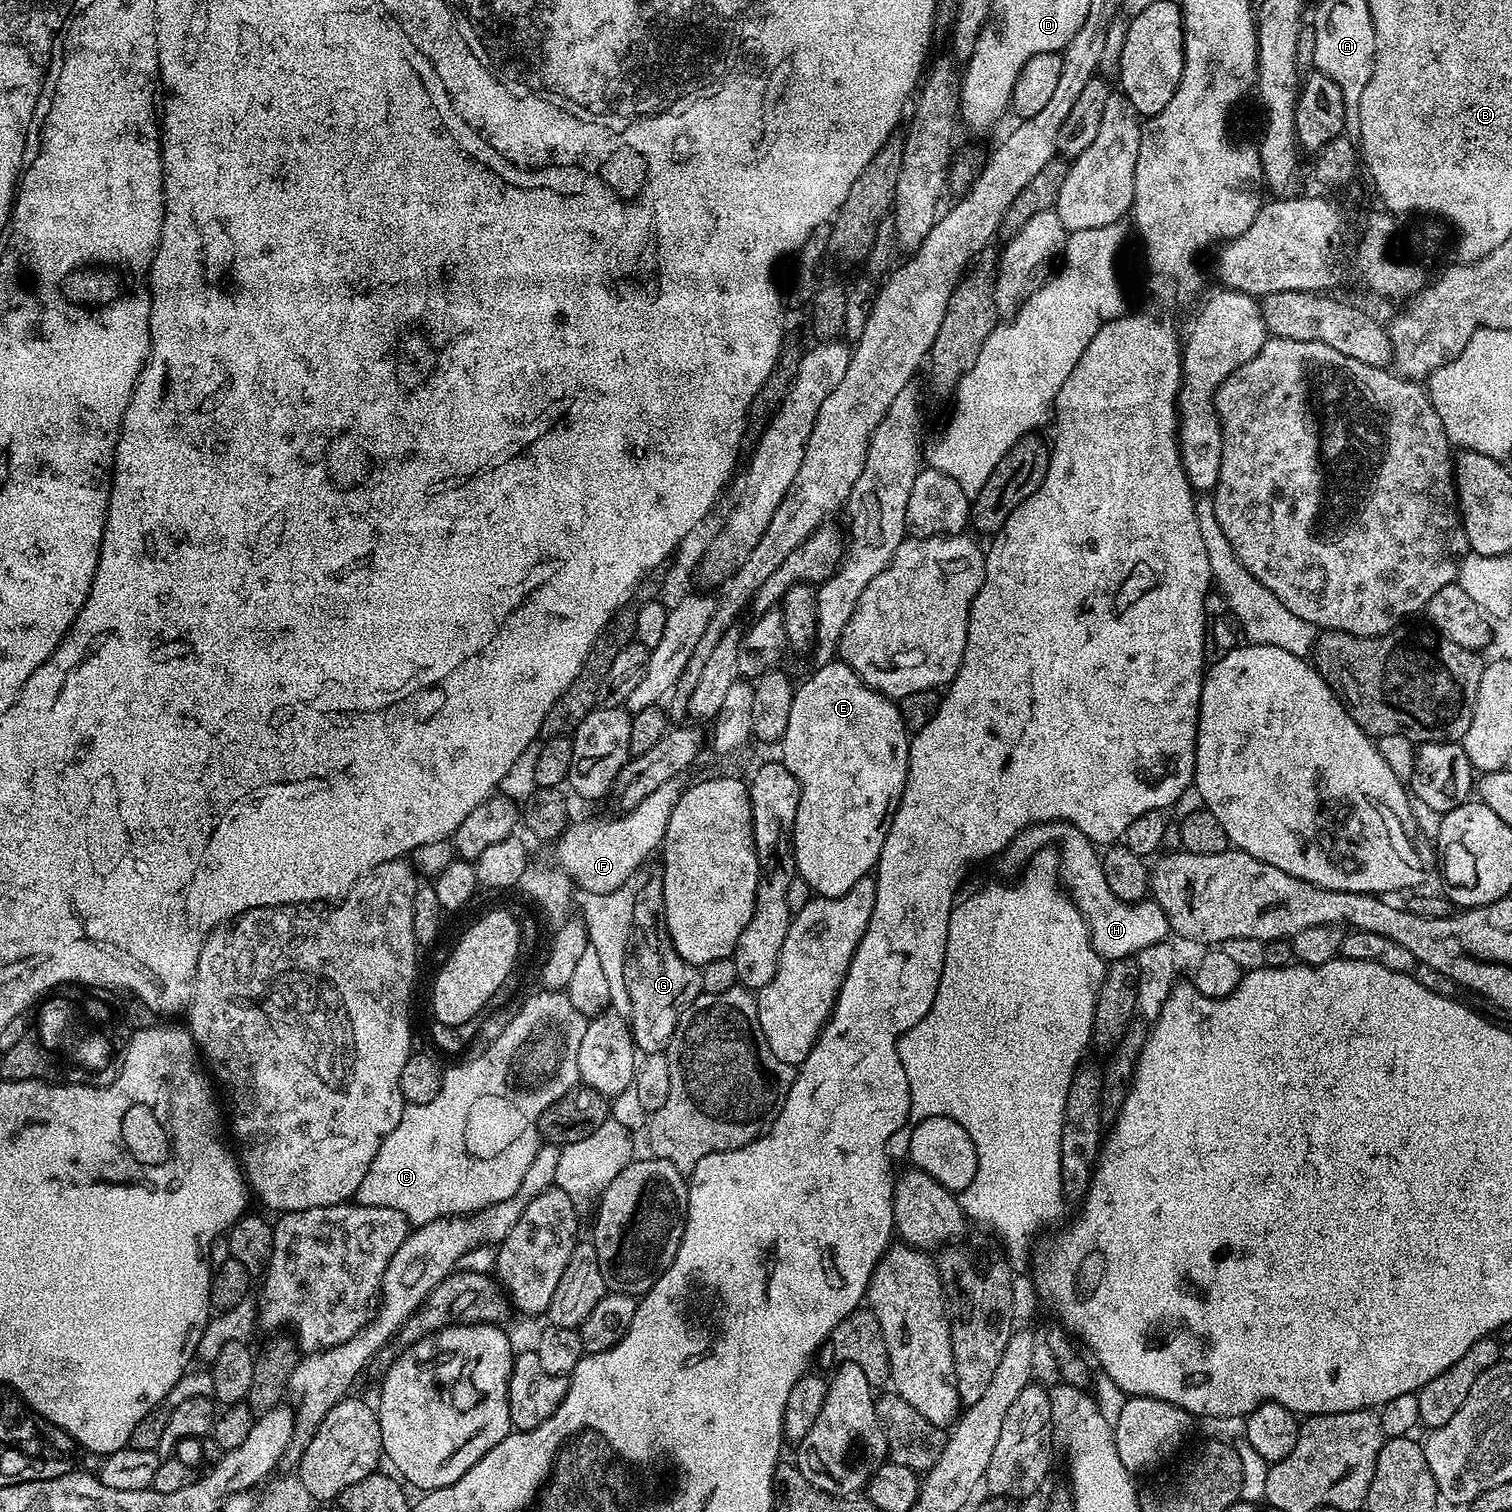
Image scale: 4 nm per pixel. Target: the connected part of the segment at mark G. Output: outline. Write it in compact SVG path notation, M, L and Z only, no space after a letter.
M663 879L648 880L635 889L630 955L625 966L630 994L632 1041L641 1053L664 1052L680 1015L702 995L702 978L697 965L686 962L674 950L664 921Z

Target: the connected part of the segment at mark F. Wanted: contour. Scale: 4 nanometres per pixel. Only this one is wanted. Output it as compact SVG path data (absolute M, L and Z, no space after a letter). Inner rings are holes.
M677 778L658 786L654 794L642 798L638 806L629 812L621 812L617 820L580 820L569 823L560 839L555 841L555 863L572 880L577 889L586 891L614 891L625 887L627 881L644 864L644 859L664 842L666 826L678 798L686 787L683 779Z

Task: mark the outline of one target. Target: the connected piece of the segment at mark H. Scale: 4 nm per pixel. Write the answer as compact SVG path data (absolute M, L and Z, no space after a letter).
M1053 822L1050 824L1031 824L1022 830L1003 853L1010 867L1020 870L1037 852L1052 846L1057 840L1058 847L1058 879L1066 889L1069 898L1076 903L1076 908L1082 918L1088 923L1088 933L1092 939L1094 950L1105 961L1135 957L1136 953L1146 950L1146 946L1163 944L1169 939L1170 929L1168 919L1155 900L1145 898L1129 902L1118 898L1114 890L1106 882L1104 862L1097 845L1086 838L1073 824L1067 822Z

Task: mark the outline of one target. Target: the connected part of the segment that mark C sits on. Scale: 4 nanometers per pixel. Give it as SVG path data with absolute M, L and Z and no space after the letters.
M539 990L516 1013L512 1021L492 1040L485 1052L465 1064L445 1071L438 1098L425 1104L409 1104L402 1118L378 1146L355 1203L386 1206L398 1210L409 1225L419 1226L447 1216L470 1216L491 1204L506 1202L522 1186L526 1170L534 1162L542 1143L540 1119L551 1104L577 1087L578 1046L586 1034L589 1017L575 1008L567 991Z

